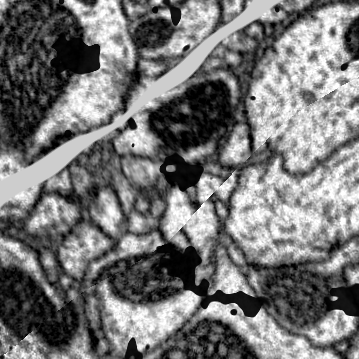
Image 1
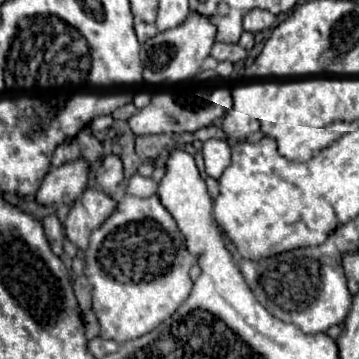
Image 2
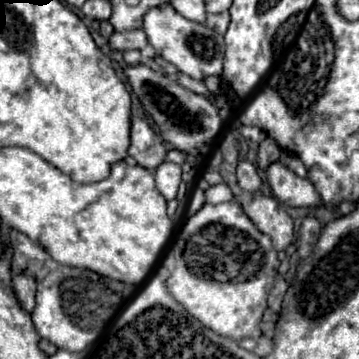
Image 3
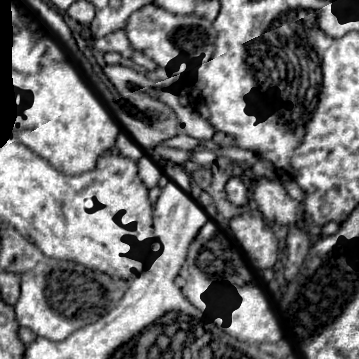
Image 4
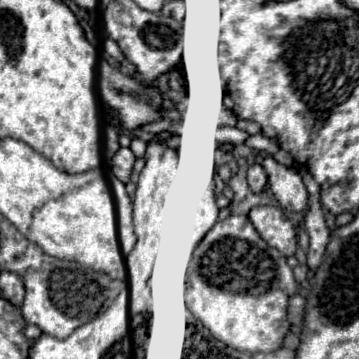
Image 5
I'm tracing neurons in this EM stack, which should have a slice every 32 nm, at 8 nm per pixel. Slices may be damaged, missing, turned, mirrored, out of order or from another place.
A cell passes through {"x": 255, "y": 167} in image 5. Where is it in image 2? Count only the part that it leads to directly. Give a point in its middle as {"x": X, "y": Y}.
{"x": 110, "y": 176}

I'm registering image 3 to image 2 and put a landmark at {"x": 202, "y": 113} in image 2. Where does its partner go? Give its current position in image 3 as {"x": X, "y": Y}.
{"x": 181, "y": 140}

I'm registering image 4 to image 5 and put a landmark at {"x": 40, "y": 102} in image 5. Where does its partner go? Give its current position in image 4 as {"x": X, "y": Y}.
{"x": 64, "y": 93}

